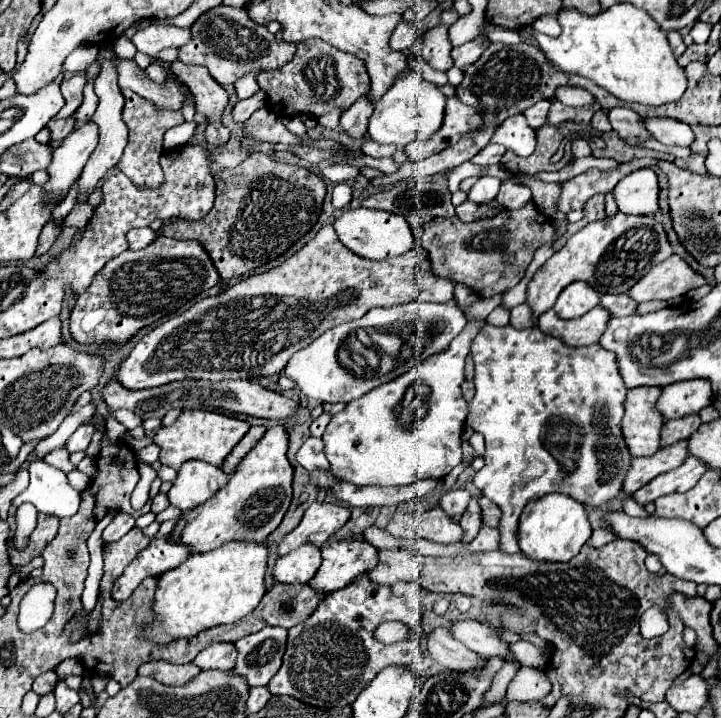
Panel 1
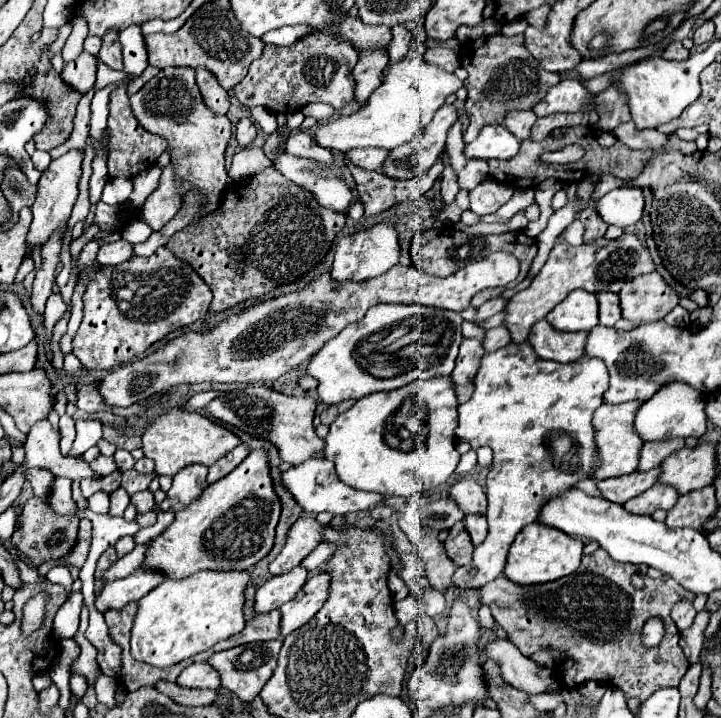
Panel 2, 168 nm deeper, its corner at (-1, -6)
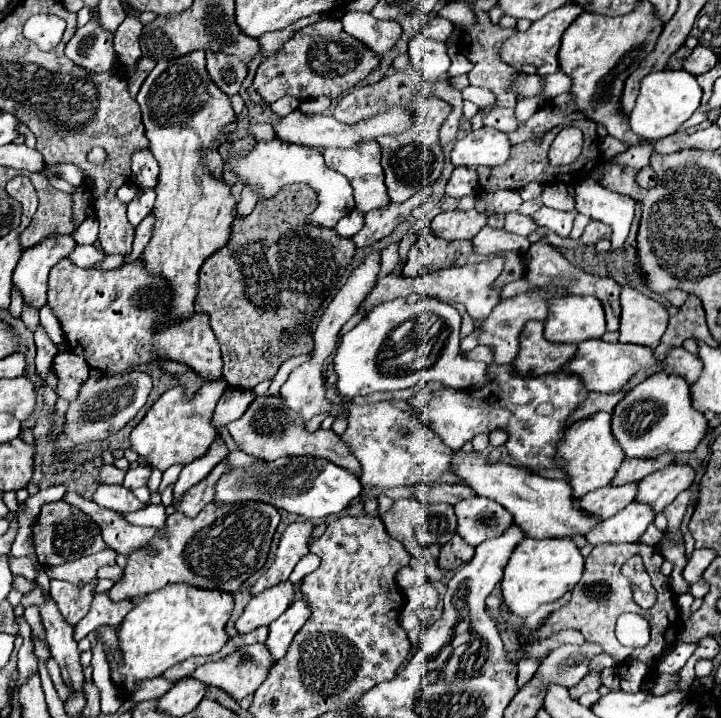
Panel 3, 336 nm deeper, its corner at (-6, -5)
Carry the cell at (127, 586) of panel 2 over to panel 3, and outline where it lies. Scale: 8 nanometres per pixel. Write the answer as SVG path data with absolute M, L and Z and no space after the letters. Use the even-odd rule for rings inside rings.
M96 593L90 613L74 629L74 639L76 641L84 639L90 631L96 631L96 627L100 627L100 625L118 627L132 607L134 607L134 603L130 599L112 601L108 597L108 593Z

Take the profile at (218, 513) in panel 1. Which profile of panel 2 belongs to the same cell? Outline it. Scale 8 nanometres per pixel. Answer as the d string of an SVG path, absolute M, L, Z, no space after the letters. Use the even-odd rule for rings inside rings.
M255 450L231 474L207 486L199 500L175 514L175 520L149 542L139 568L155 568L171 580L201 570L251 570L273 548L279 514L281 502L271 486L267 454Z

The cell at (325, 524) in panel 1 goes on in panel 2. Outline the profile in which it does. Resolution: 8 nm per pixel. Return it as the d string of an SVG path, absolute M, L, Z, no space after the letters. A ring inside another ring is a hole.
M313 516L299 518L287 534L287 542L279 556L269 564L269 574L285 574L301 564L301 560L311 554L311 550L321 542L323 538L323 526Z

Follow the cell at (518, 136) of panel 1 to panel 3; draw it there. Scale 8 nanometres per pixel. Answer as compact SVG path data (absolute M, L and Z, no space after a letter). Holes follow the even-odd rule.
M482 127L468 133L464 139L456 141L452 149L452 163L456 167L466 165L470 169L486 165L504 165L510 157L512 143L510 137L494 127Z

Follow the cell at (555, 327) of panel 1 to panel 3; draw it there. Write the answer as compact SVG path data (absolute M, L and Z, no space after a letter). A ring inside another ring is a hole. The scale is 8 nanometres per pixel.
M530 321L522 331L520 353L514 359L514 367L518 367L522 375L554 373L574 357L576 349L576 345L550 343L544 337L544 323Z

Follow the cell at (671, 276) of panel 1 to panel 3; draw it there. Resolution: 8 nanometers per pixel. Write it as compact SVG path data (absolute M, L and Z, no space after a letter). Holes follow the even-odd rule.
M630 283L622 285L620 303L622 303L620 341L656 347L670 319L668 309L662 303L648 299Z

